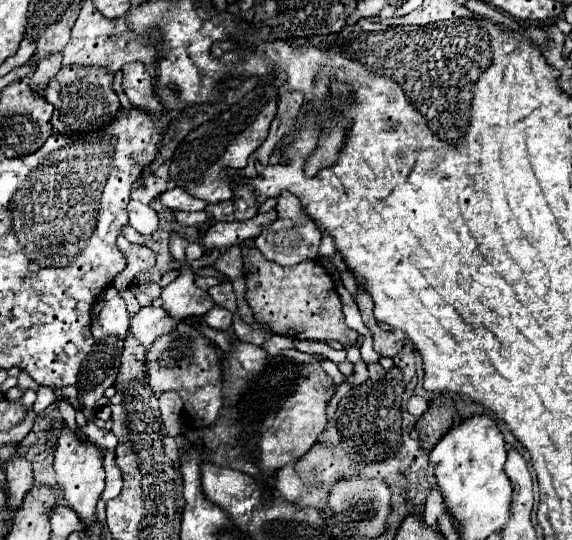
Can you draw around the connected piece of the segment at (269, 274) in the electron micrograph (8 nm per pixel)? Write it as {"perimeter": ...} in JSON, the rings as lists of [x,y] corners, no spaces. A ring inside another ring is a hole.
{"perimeter":[[[242,248],[246,272],[246,300],[254,310],[254,318],[270,324],[274,334],[298,340],[338,340],[342,346],[352,346],[358,332],[348,328],[342,316],[342,304],[334,288],[334,280],[322,262],[306,260],[296,266],[280,266],[266,260],[258,248]]]}

